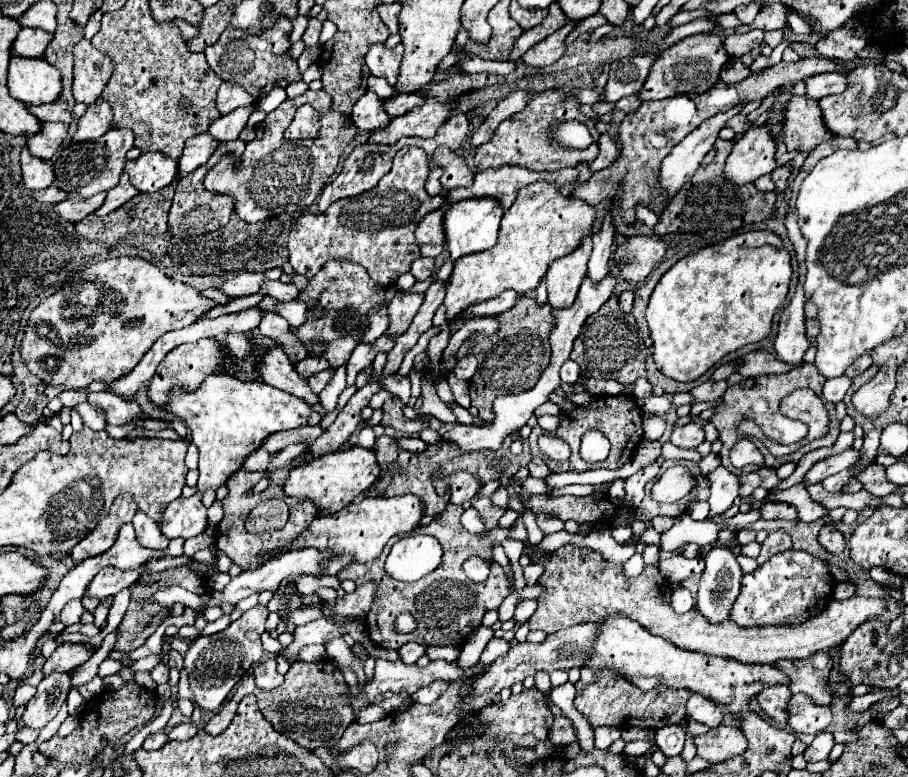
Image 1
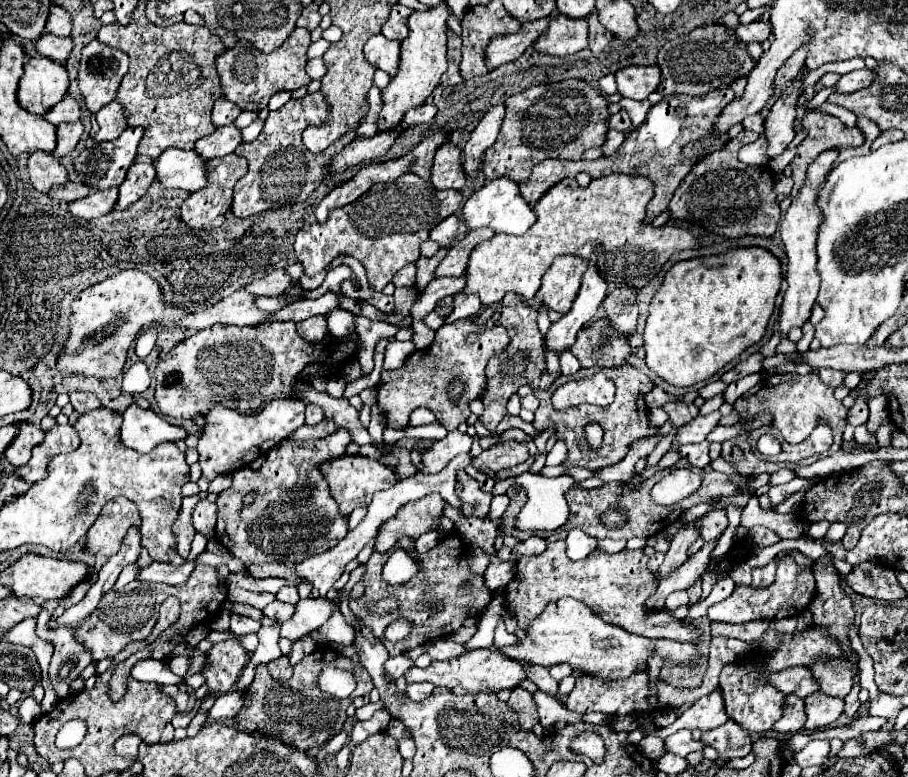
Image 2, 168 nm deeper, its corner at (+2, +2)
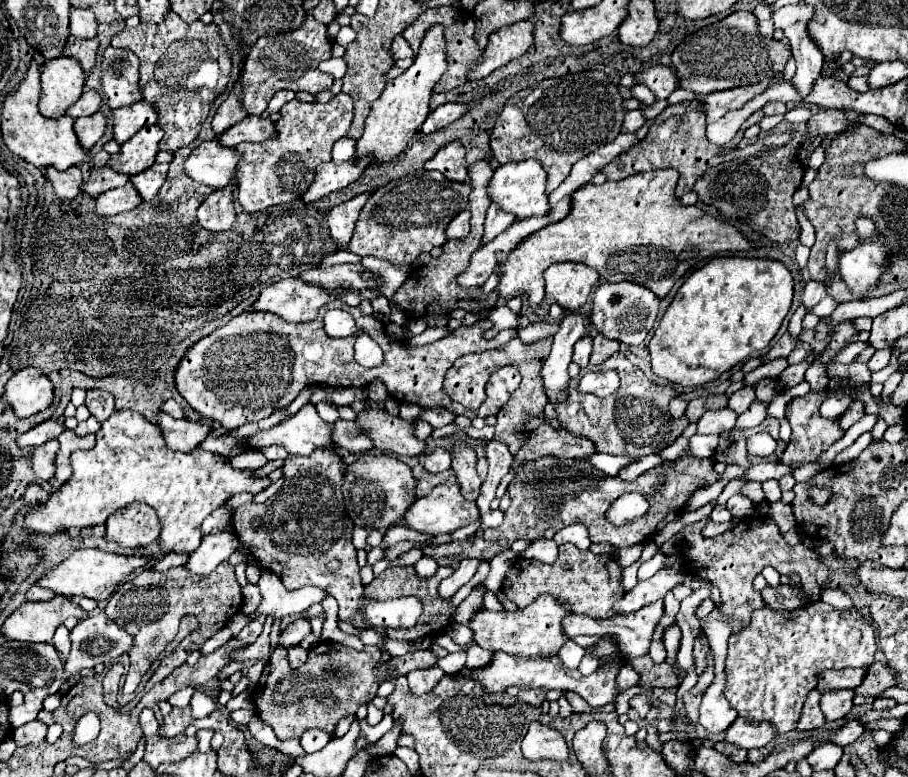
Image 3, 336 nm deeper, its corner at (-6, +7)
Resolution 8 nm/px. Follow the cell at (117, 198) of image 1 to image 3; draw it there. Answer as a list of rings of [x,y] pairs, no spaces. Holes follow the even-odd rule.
[[[153,164],[151,168],[147,168],[147,170],[139,172],[139,174],[133,174],[129,180],[137,188],[139,196],[145,202],[149,202],[149,200],[153,200],[157,196],[159,188],[163,186],[167,170],[169,170],[169,164]]]

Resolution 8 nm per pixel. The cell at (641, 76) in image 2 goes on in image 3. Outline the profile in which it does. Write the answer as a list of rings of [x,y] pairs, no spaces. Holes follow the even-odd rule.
[[[653,66],[635,74],[635,82],[645,84],[655,98],[667,98],[677,88],[677,76],[669,66]]]

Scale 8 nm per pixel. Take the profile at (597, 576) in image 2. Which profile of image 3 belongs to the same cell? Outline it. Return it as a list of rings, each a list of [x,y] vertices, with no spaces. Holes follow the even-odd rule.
[[[575,544],[559,546],[559,558],[553,564],[541,564],[537,560],[517,560],[505,574],[503,592],[517,608],[527,608],[537,596],[551,594],[561,602],[567,602],[575,614],[587,614],[591,618],[615,616],[615,602],[625,596],[623,566],[611,554],[593,554],[591,550],[579,550]]]

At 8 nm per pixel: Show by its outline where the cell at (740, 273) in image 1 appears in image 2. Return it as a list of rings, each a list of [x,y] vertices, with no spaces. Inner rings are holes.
[[[759,247],[679,261],[655,293],[645,325],[645,363],[663,381],[691,387],[759,343],[775,309],[781,263]]]

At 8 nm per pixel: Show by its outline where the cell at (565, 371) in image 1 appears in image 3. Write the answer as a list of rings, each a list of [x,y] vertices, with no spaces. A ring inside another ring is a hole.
[[[583,336],[573,350],[573,362],[579,364],[581,368],[585,368],[589,364],[589,354],[591,354],[591,338]]]

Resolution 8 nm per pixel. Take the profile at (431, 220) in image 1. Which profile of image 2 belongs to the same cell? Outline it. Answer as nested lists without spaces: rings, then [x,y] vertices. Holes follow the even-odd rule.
[[[455,215],[447,217],[445,221],[441,221],[433,231],[431,231],[431,241],[437,241],[439,245],[451,245],[457,237],[457,223],[459,219]]]

